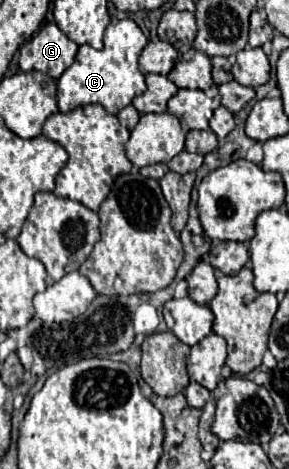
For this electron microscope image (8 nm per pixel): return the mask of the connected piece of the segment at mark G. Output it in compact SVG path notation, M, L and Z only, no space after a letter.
M47 23L31 39L21 45L21 71L41 71L59 79L61 73L75 61L77 43L73 43L55 23Z

